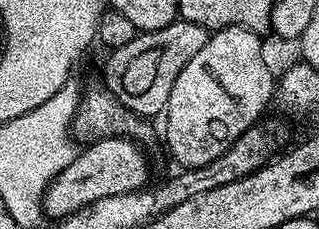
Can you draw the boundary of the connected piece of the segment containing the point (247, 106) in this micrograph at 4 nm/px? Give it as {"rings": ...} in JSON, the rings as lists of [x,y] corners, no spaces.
{"rings":[[[240,26],[216,30],[208,37],[205,48],[201,48],[201,52],[197,52],[197,56],[193,56],[185,68],[181,68],[181,76],[177,76],[173,92],[169,92],[165,111],[167,146],[171,149],[172,156],[180,162],[180,167],[192,170],[217,160],[217,156],[225,153],[237,140],[237,136],[241,136],[262,119],[259,117],[266,112],[271,98],[273,102],[277,90],[276,75],[271,75],[267,58],[263,55],[263,41],[260,35]]]}

